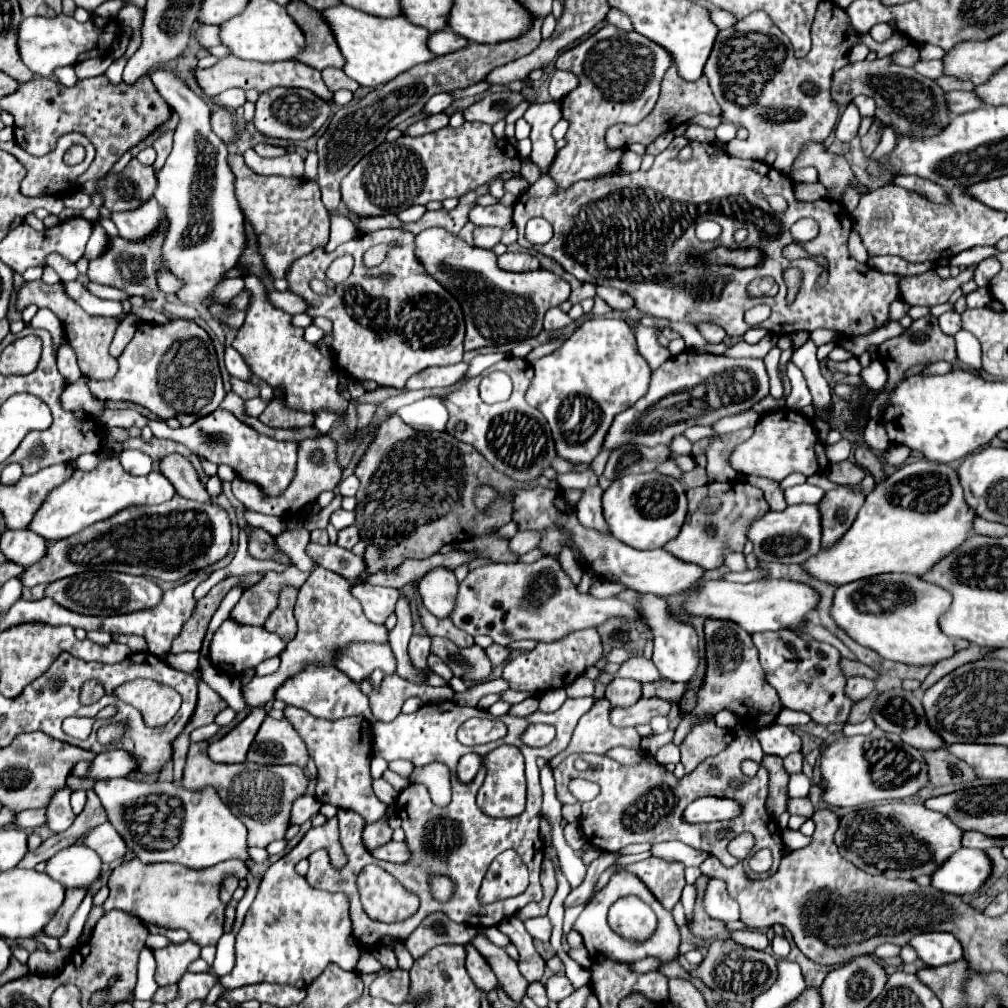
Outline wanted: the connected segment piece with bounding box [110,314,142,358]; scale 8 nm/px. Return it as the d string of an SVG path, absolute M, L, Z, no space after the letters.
M128 314L128 316L124 316L124 318L120 320L120 324L118 324L118 328L116 328L116 334L114 334L114 340L112 340L112 344L110 344L110 354L112 354L114 358L120 356L122 350L126 348L126 344L132 340L138 322L142 322L142 320L140 320L138 316L132 316L132 314Z

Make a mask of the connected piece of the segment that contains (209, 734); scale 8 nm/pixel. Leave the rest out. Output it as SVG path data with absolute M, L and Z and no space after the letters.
M216 722L206 724L206 726L200 726L200 728L192 730L190 740L192 740L192 742L198 742L198 740L210 740L210 738L214 738L214 736L218 734L218 730L220 730L220 724L216 724Z

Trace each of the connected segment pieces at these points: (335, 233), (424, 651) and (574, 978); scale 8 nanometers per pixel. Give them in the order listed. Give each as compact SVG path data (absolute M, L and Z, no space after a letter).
M332 214L332 218L330 218L330 228L332 228L332 238L330 238L330 242L328 242L328 246L324 248L326 252L332 252L342 240L350 240L350 238L354 238L356 236L356 226L354 226L354 222L352 222L352 218L348 216L348 214Z
M412 634L410 638L410 646L408 646L412 664L416 668L426 668L426 656L430 654L430 636L422 636L422 634Z
M570 956L566 960L566 976L570 978L570 982L572 982L574 988L580 988L584 984L590 984L590 970L582 968L580 964L576 964Z

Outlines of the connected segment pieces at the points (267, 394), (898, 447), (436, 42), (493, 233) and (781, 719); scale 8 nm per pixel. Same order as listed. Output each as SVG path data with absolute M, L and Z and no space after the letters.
M252 375L252 378L249 380L253 384L256 384L260 388L260 397L262 400L265 402L269 402L272 399L274 399L274 393L273 393L273 388L268 386L266 382L260 381L260 379L257 376Z
M894 444L894 446L890 446L890 448L886 450L886 460L888 460L890 464L896 464L896 466L904 464L908 456L910 456L910 448L908 448L908 446L902 446L902 444Z
M440 30L430 34L428 38L428 48L436 54L436 56L444 56L444 54L452 54L458 52L462 48L466 48L470 42L458 34L452 34L452 30Z
M476 228L474 230L474 246L478 248L494 248L500 242L502 228Z
M782 708L780 714L776 716L776 724L784 724L784 726L806 726L808 722L810 722L810 716L806 712L796 712L788 708Z

